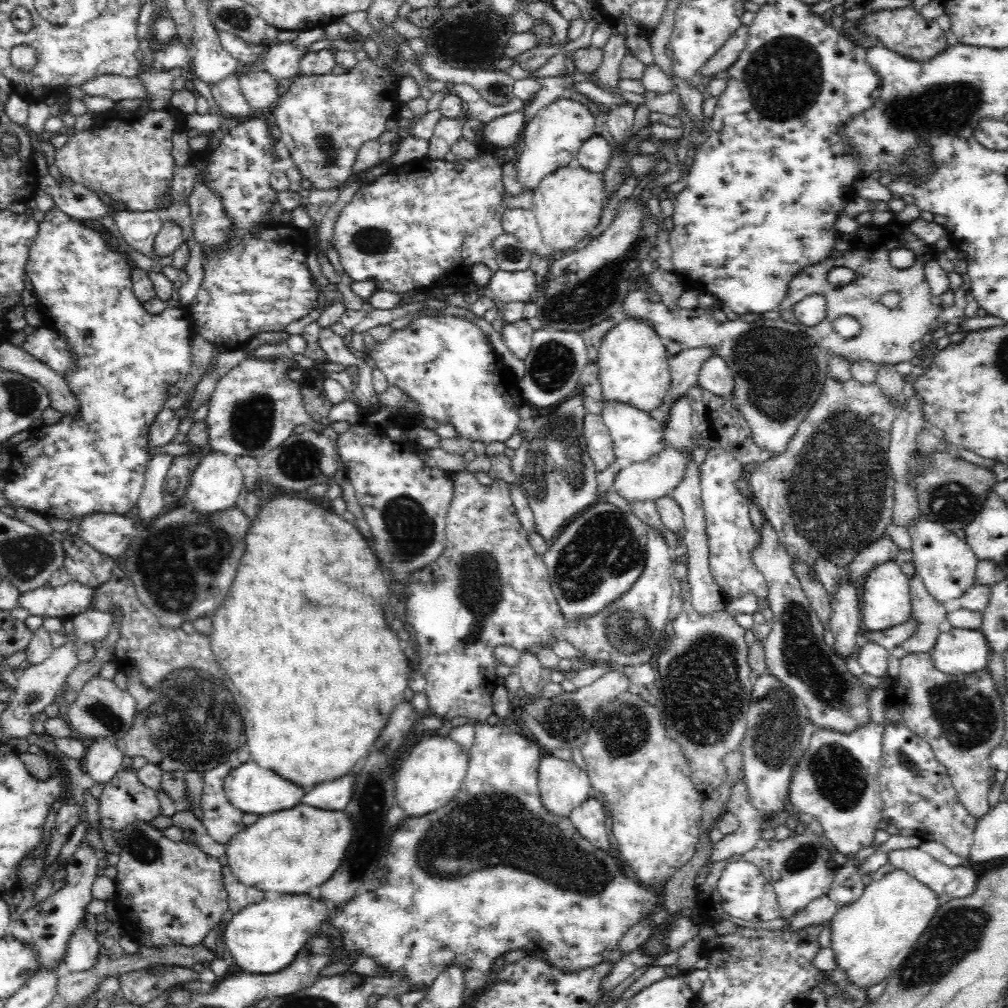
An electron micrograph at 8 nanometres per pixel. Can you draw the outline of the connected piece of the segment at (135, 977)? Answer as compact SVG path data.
M166 965L161 973L140 969L117 976L119 990L126 1002L137 1006L156 1000L172 986L198 979L198 973L193 969L176 965Z

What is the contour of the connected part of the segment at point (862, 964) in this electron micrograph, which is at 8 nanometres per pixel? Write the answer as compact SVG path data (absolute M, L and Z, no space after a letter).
M895 869L883 874L879 880L871 881L856 902L838 907L829 922L830 948L834 951L837 969L848 975L850 983L866 990L887 979L903 964L941 903L931 888L902 869Z

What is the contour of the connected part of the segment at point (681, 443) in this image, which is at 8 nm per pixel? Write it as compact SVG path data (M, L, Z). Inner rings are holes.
M682 394L680 398L674 400L663 430L667 443L670 443L672 447L689 453L695 446L692 443L691 406L686 395Z

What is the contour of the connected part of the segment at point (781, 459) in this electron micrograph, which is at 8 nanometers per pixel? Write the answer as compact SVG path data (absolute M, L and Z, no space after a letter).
M829 375L825 380L819 398L816 399L814 406L809 410L806 418L799 423L796 434L788 442L786 450L772 459L767 458L753 463L753 471L749 475L744 472L744 478L750 488L752 488L752 499L754 499L757 507L774 527L779 541L783 544L783 547L787 550L791 558L798 559L798 561L810 565L810 569L812 569L810 577L812 579L816 579L815 572L813 572L813 562L820 555L826 555L830 561L834 561L838 565L838 568L842 568L844 565L849 565L853 561L854 555L858 552L859 548L868 546L870 542L874 542L877 538L887 536L885 532L888 523L892 521L892 508L894 508L895 497L895 481L894 477L892 477L892 469L888 465L887 450L891 440L891 424L895 419L896 413L897 410L894 408L894 403L884 395L877 381L865 385L858 383L858 381L852 378L845 383L840 383Z

